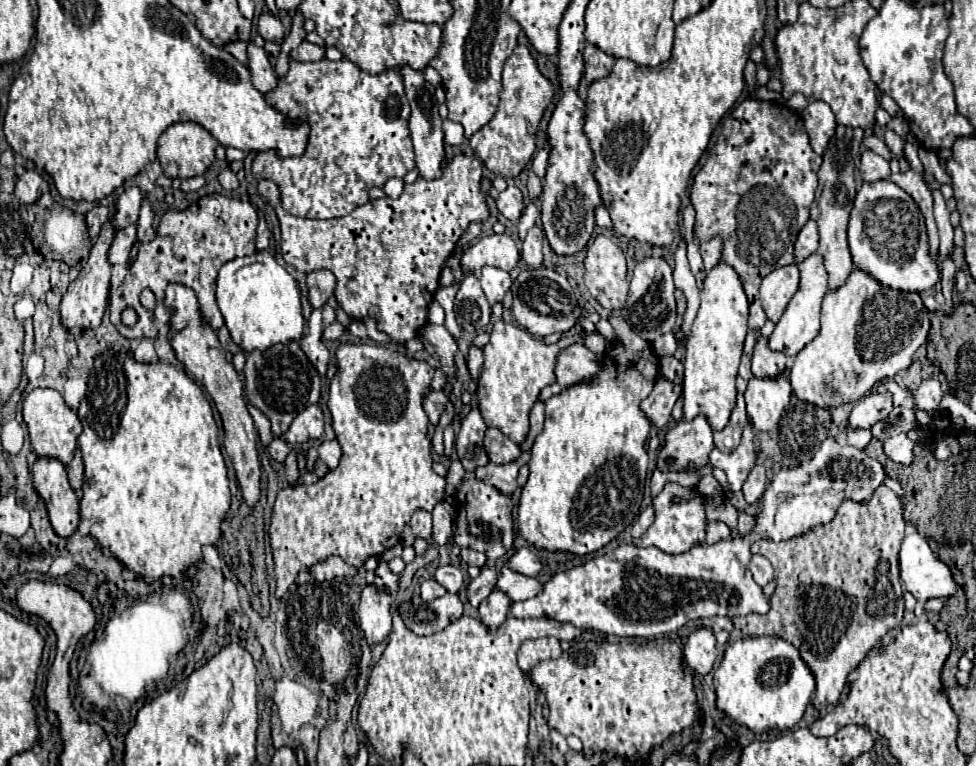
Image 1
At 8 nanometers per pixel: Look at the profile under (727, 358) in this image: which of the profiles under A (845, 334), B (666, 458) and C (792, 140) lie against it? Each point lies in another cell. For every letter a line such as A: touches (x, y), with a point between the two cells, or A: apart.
A: apart
B: touches (706, 419)
C: touches (742, 287)

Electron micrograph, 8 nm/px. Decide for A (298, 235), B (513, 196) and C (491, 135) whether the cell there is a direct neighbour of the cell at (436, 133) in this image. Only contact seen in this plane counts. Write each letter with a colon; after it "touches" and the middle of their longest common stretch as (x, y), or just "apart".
A: touches (434, 177)
B: apart
C: apart

